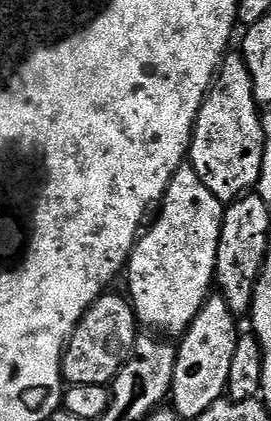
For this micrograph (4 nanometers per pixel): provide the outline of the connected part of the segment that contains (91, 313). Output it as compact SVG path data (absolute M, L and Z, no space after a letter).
M113 294L100 295L73 330L65 347L65 356L61 358L61 378L66 384L74 383L77 387L112 384L119 369L123 369L123 365L131 357L139 334L137 314L133 312L132 303L124 294Z

